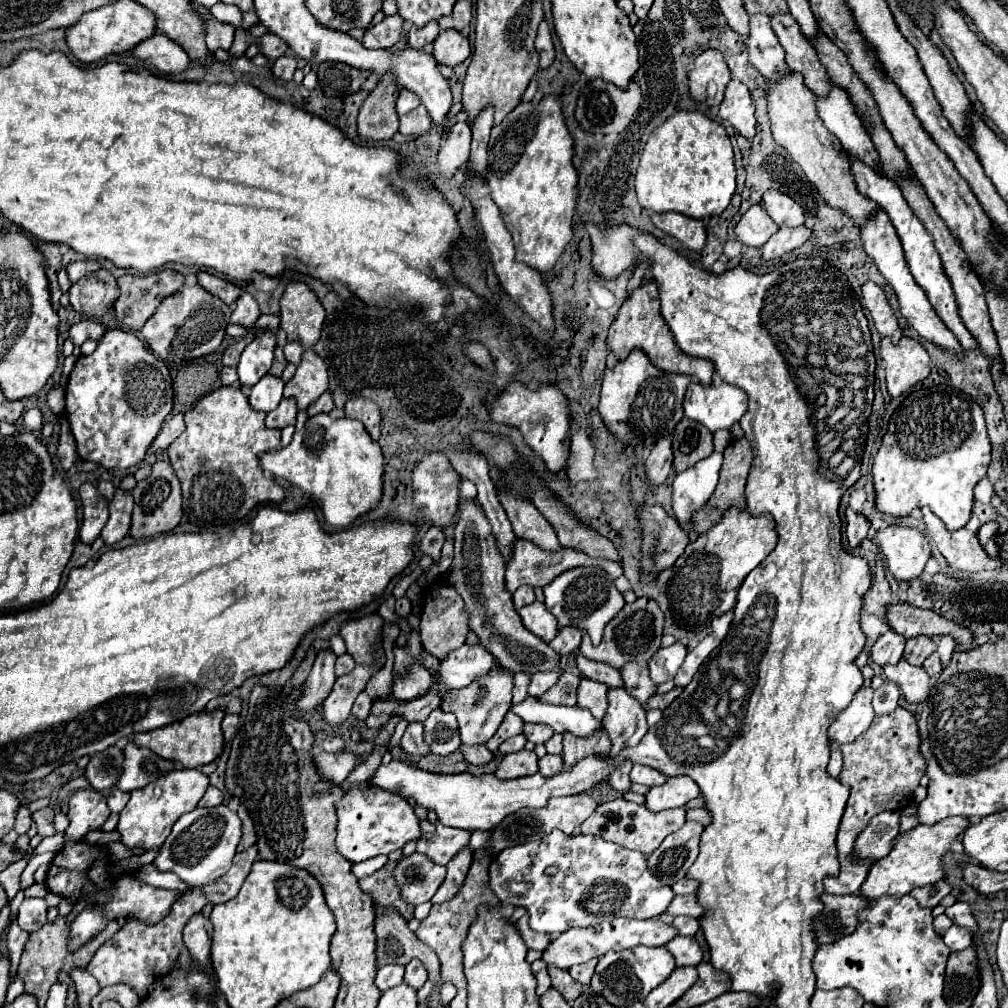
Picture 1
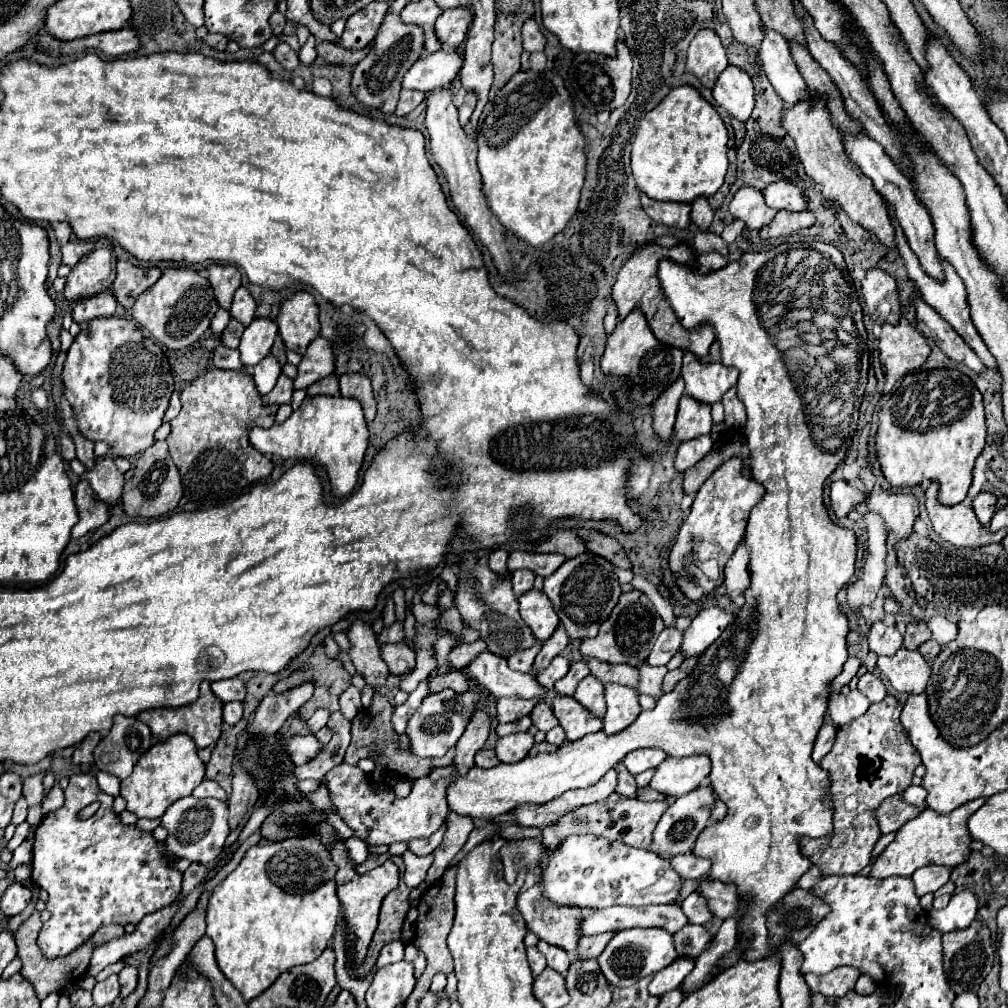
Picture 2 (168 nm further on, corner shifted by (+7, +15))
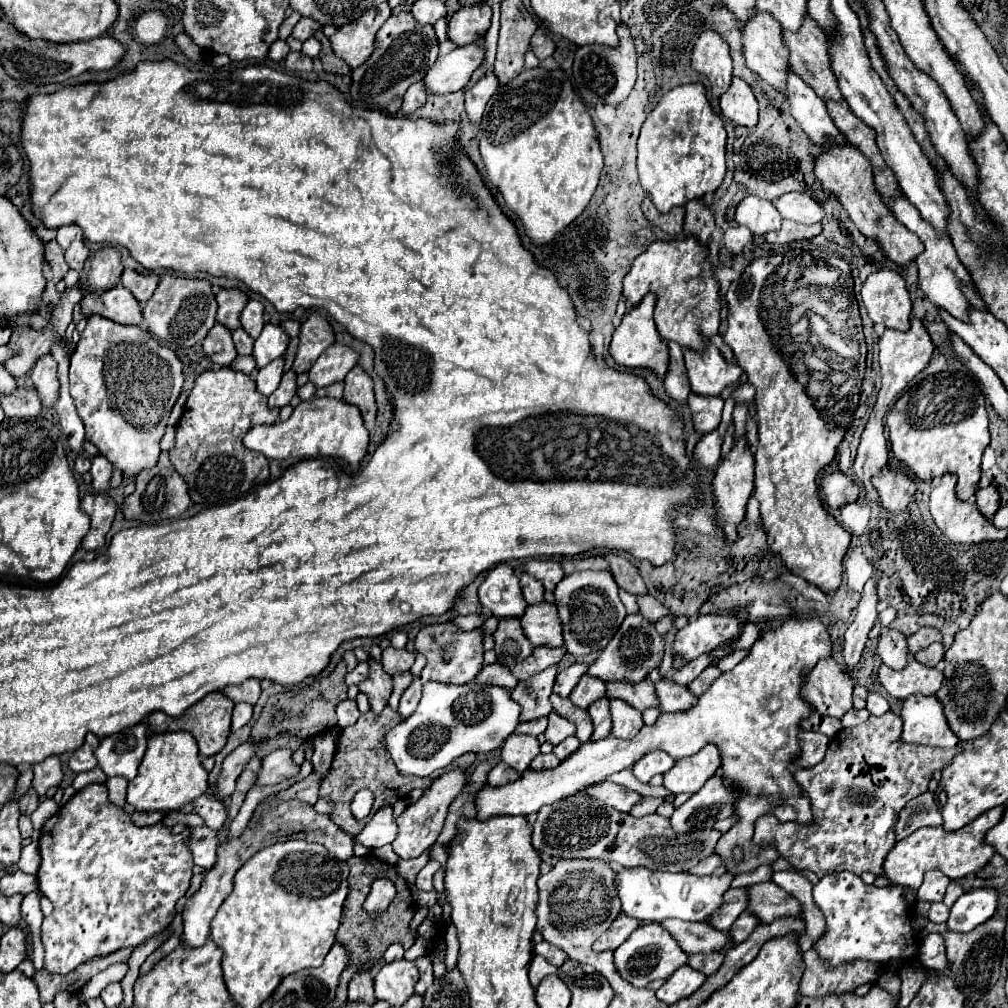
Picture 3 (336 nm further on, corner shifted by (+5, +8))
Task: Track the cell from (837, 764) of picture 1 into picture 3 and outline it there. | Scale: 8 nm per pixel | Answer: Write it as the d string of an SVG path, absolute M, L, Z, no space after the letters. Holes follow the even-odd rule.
M802 731L798 735L800 741L800 755L794 759L798 767L814 767L824 759L826 747L828 747L828 737L822 733L814 731Z

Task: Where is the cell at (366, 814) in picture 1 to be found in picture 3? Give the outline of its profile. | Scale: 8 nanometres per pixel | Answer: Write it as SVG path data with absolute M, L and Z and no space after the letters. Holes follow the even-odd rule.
M454 769L446 775L442 775L440 779L436 779L432 783L432 787L416 801L412 803L398 819L398 827L400 827L400 833L398 833L398 839L392 843L394 847L394 853L402 859L414 859L418 855L422 855L440 835L442 831L442 823L444 823L444 817L446 817L446 811L450 807L450 799L454 799L454 795L458 795L458 791L462 791L464 787L464 777L466 777L466 771L460 771L460 769Z

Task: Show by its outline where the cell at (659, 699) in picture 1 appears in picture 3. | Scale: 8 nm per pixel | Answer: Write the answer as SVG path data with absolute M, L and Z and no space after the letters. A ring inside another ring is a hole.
M708 665L708 667L706 667L706 669L704 669L704 671L690 683L690 685L688 685L688 689L690 689L694 695L700 697L700 695L702 695L702 693L704 693L704 691L706 691L706 689L708 689L720 675L722 675L722 671L720 671L718 667Z

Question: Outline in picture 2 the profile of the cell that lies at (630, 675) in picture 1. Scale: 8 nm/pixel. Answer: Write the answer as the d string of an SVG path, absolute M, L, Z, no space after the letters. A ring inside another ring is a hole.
M642 664L638 666L640 672L640 680L638 680L638 694L650 694L650 696L660 696L660 686L662 686L662 678L666 674L666 666L654 668L650 664Z

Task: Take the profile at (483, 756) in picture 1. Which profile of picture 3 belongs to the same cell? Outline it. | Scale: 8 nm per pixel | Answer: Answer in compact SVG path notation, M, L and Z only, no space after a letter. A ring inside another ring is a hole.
M500 761L500 763L490 771L490 775L488 775L488 783L490 783L492 787L500 787L500 785L506 785L506 783L516 781L518 777L520 777L518 771L514 771L514 769L508 767L504 761Z

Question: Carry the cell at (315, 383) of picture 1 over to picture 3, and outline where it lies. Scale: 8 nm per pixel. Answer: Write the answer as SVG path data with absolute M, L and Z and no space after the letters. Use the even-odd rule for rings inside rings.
M334 343L318 357L318 361L308 371L310 381L316 387L328 387L332 383L344 381L348 371L358 363L358 357L360 355L352 347Z

